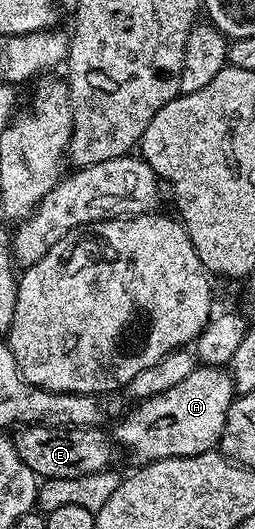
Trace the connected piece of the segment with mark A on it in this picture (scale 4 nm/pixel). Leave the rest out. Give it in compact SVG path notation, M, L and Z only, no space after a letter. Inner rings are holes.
M196 366L185 382L177 382L177 386L165 390L165 394L138 401L124 420L116 422L114 443L122 451L124 448L132 452L139 462L210 452L223 436L225 418L236 395L235 381L226 367Z

